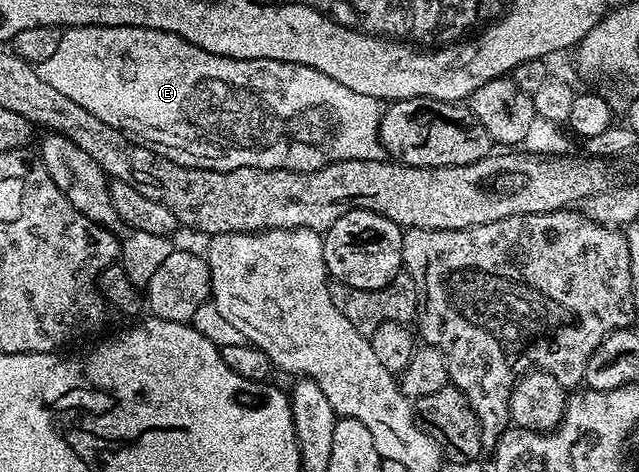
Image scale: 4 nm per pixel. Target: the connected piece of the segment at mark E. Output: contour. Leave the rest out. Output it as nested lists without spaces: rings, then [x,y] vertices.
[[[80,24],[68,27],[63,33],[57,50],[37,67],[41,78],[45,78],[49,86],[54,86],[56,90],[61,90],[61,94],[73,98],[77,106],[85,106],[85,110],[89,110],[89,114],[97,114],[101,122],[109,122],[111,128],[127,133],[138,143],[150,146],[154,152],[161,153],[165,158],[181,166],[222,172],[238,168],[284,168],[308,172],[338,160],[381,160],[385,156],[383,143],[379,141],[379,119],[383,116],[384,109],[381,101],[369,94],[357,94],[357,90],[349,90],[349,86],[341,86],[337,78],[329,78],[329,74],[321,74],[321,70],[313,70],[313,66],[280,60],[242,60],[221,54],[209,54],[209,50],[201,50],[201,46],[193,46],[193,42],[177,34],[156,28]]]

